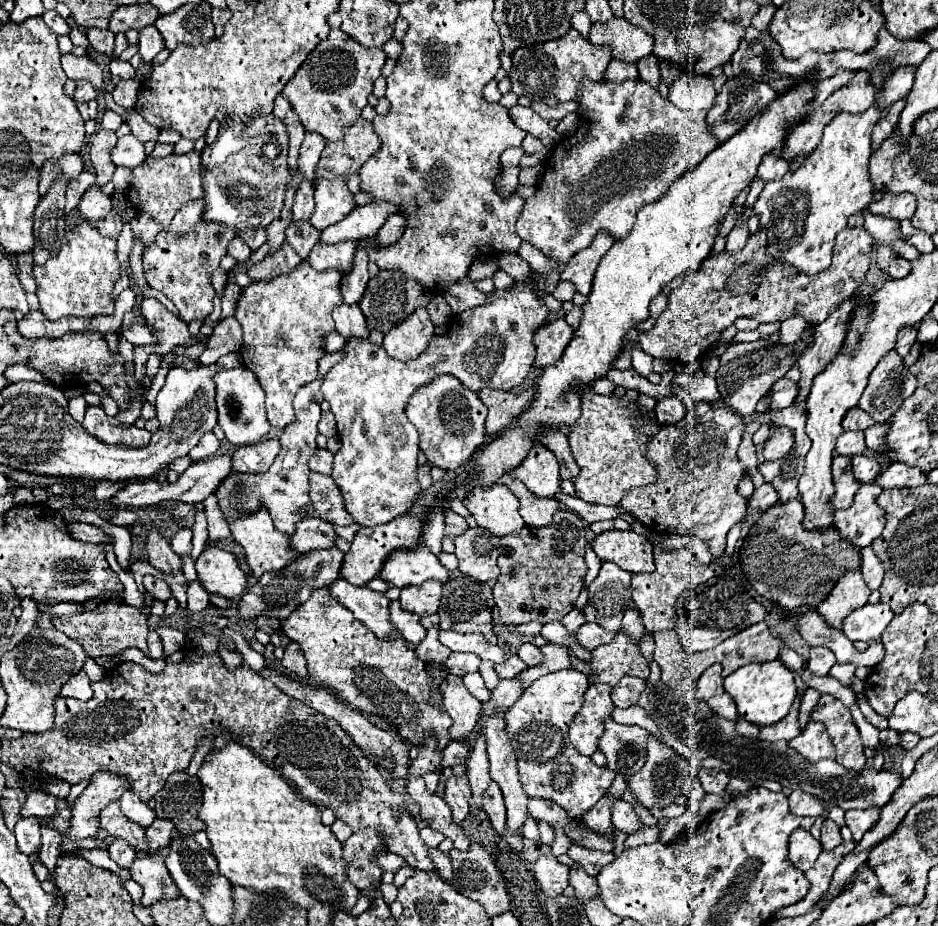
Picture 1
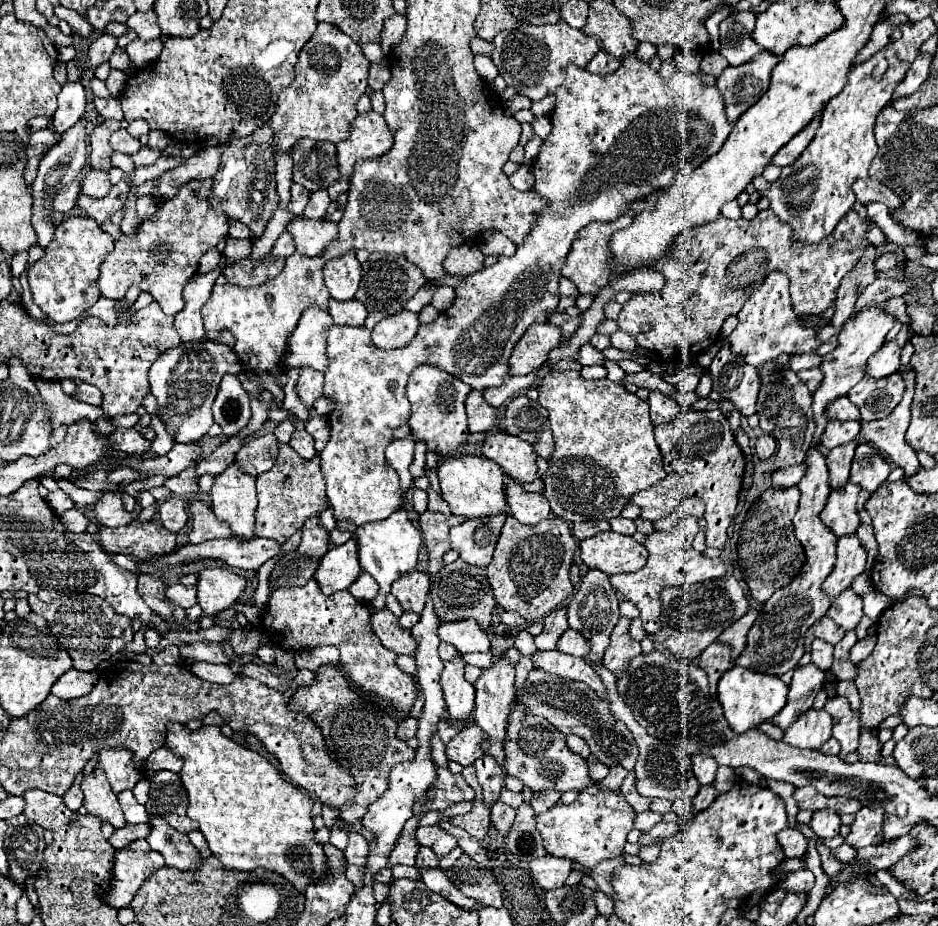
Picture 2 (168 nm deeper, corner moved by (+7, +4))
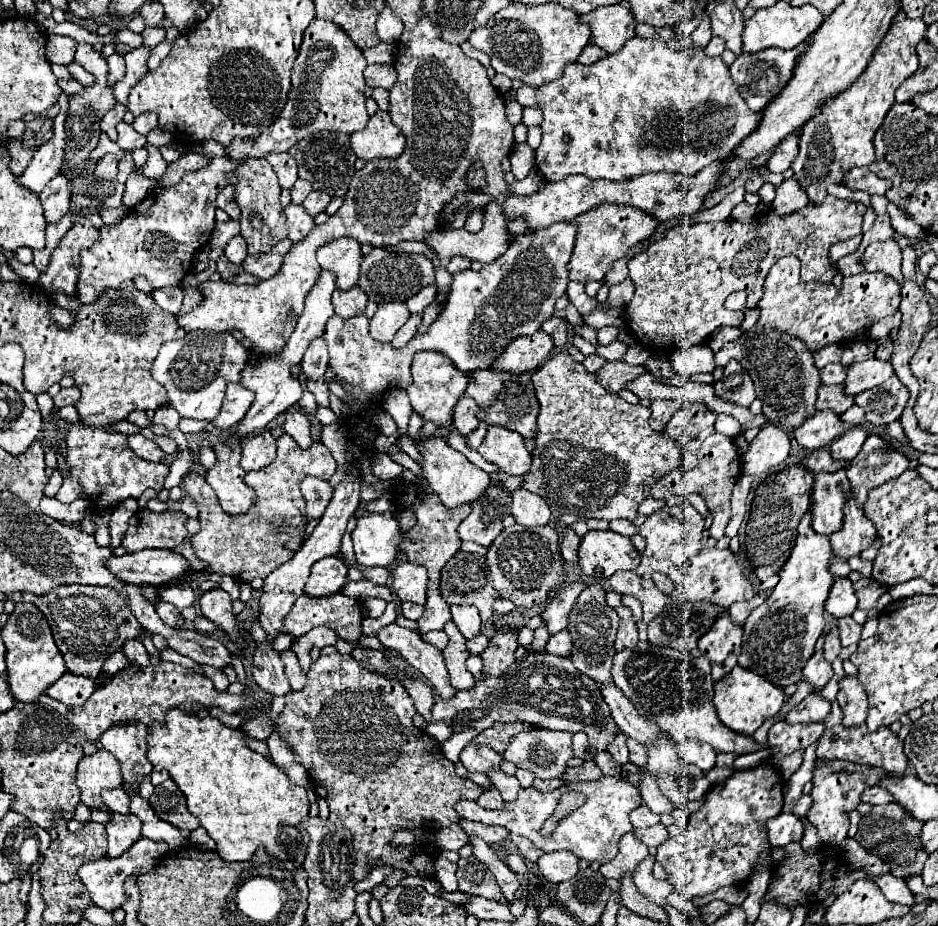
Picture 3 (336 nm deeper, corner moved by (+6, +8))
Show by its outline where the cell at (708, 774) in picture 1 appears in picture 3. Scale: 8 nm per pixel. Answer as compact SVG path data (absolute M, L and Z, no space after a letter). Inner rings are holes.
M680 741L676 747L678 747L680 757L682 757L686 763L700 767L704 773L714 767L716 751L714 751L710 745L702 743L702 741Z

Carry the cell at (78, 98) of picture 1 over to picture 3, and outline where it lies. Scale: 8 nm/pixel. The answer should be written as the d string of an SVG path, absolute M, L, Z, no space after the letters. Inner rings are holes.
M62 93L58 103L60 103L60 113L54 119L54 137L34 153L30 165L18 177L18 183L34 193L40 193L44 185L56 177L64 159L64 137L66 137L64 121L68 111L68 95Z

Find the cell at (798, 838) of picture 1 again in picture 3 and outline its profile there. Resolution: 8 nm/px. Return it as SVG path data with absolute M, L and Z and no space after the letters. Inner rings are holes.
M780 813L768 821L766 833L772 847L786 847L802 839L802 821L792 813Z

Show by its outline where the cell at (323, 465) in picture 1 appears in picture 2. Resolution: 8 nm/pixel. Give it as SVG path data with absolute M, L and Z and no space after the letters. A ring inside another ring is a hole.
M295 431L293 433L293 439L291 439L291 447L301 455L301 457L305 457L305 459L313 459L315 455L317 455L317 451L315 451L315 447L313 447L313 437L307 433L307 431Z

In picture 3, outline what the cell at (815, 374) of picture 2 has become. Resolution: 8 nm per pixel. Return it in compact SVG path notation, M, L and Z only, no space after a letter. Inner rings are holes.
M840 363L826 365L824 369L820 369L820 375L822 375L822 385L836 385L836 383L844 383L846 369Z

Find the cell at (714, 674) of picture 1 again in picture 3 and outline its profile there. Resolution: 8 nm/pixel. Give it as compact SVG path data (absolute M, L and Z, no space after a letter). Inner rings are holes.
M722 613L714 625L704 633L698 641L698 649L710 659L712 665L712 679L718 681L738 661L738 649L742 643L742 625L734 625L728 613Z

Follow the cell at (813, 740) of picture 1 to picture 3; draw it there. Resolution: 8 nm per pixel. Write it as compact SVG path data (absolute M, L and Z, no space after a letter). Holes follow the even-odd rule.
M810 693L806 699L802 699L798 705L794 705L786 721L788 723L812 723L812 721L824 721L830 713L830 701L826 701L820 693Z

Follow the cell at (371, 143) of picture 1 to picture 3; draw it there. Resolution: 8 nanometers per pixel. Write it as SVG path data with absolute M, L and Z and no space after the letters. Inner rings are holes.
M378 111L374 117L368 119L368 125L362 131L356 131L350 135L350 143L354 153L364 161L370 161L376 157L394 159L402 155L404 135L390 121L388 111Z

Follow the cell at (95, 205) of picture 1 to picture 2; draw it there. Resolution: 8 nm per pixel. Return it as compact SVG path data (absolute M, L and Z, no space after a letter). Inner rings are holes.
M89 171L87 177L81 183L81 193L91 197L91 199L101 199L109 193L111 183L109 183L109 175L105 171Z

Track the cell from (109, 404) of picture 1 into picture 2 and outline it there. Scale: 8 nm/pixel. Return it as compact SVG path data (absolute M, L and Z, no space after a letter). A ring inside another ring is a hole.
M79 383L77 391L73 393L77 399L85 401L85 403L91 403L91 405L101 405L101 391L95 387L95 385L89 385L89 383Z

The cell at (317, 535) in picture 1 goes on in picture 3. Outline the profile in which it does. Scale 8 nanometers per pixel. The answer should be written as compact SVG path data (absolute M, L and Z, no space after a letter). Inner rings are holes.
M144 549L138 553L126 553L120 557L112 555L110 561L106 561L106 565L110 565L110 571L114 573L114 577L122 577L122 581L130 581L134 585L148 583L148 585L160 587L160 585L166 585L168 581L184 579L188 561L180 553L170 551L170 549Z

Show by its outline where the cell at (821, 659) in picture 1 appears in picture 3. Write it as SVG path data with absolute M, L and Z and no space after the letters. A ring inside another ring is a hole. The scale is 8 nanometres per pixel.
M832 627L830 629L830 633L826 635L826 641L824 641L824 657L826 657L826 661L834 661L836 657L838 657L838 653L840 653L840 641L838 641L838 627Z

